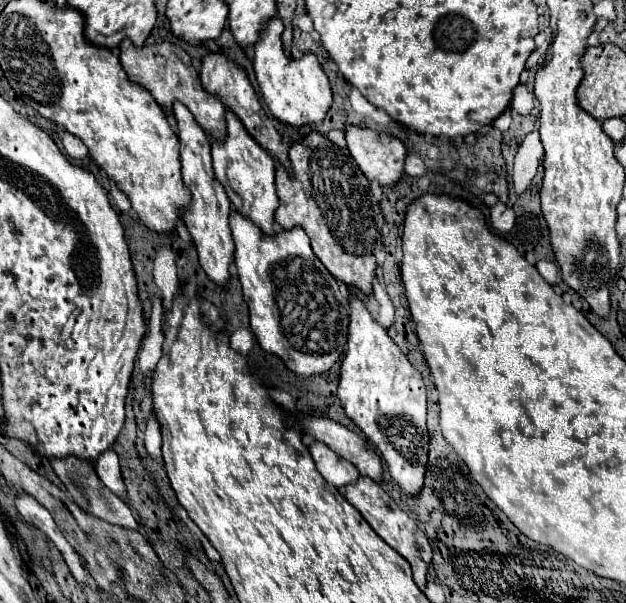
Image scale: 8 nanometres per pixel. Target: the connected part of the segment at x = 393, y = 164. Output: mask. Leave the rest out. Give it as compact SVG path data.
M348 126L346 140L350 156L370 182L378 180L382 186L392 186L402 178L406 148L398 138L370 128Z

